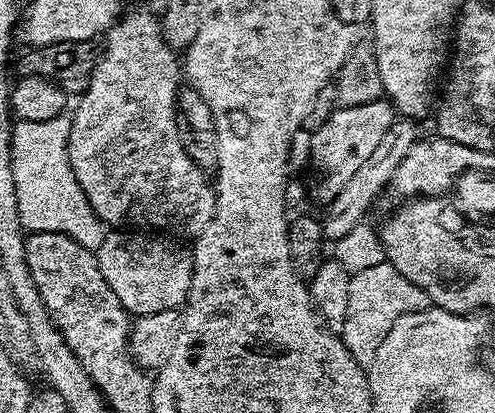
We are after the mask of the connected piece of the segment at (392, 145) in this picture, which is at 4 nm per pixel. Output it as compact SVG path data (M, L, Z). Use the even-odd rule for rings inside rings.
M397 119L389 127L379 145L375 147L375 151L371 153L371 157L352 174L347 185L344 186L343 190L340 190L340 194L327 205L325 209L325 212L327 211L326 216L323 215L322 218L322 233L327 241L338 241L340 237L344 237L356 225L365 221L365 215L376 196L381 192L382 188L384 190L389 185L389 180L394 176L395 170L407 156L411 146L417 143L417 140L417 125L411 119Z

